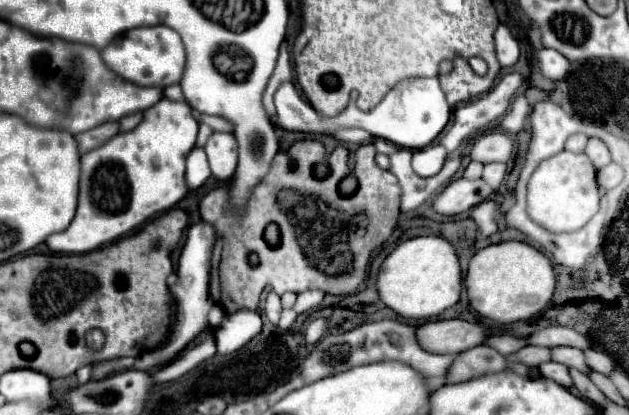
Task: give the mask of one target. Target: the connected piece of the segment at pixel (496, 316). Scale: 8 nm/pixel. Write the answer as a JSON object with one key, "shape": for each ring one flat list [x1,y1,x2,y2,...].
{"shape":[[503,241,473,255,465,277,465,287,469,293,469,305,481,317,495,323,515,323,545,311,555,293,557,275,553,263,529,243]]}

